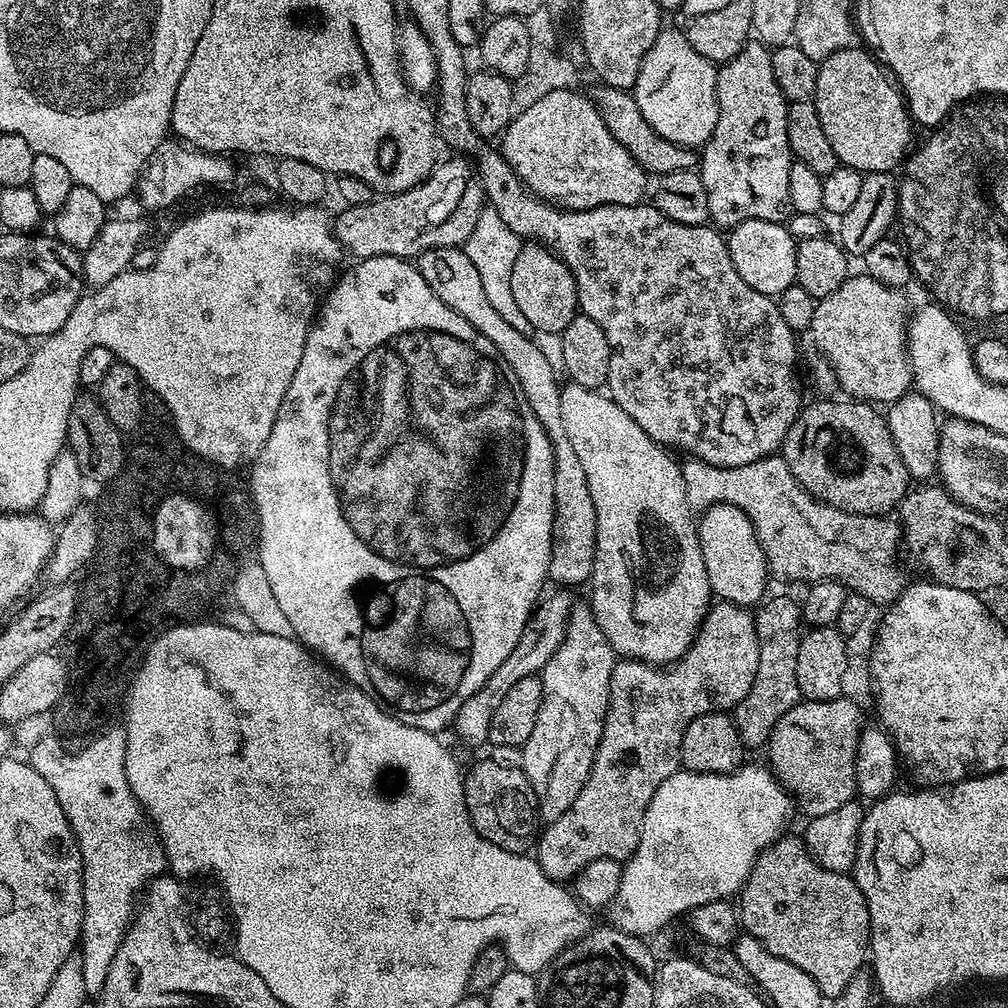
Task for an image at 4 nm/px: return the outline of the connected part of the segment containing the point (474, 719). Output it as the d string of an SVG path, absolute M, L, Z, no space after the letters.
M556 590L556 593L548 601L546 601L547 599L543 601L543 604L545 603L544 609L542 609L542 604L542 607L532 614L527 628L518 638L514 650L510 650L506 662L502 662L502 666L498 666L498 670L494 670L494 674L490 674L490 678L485 684L474 694L470 694L470 698L466 698L466 702L462 702L462 706L456 711L450 728L451 731L456 731L457 738L466 747L480 748L483 744L489 743L488 735L490 734L492 718L495 716L498 706L504 701L506 690L522 678L543 672L546 662L550 662L554 650L558 650L566 630L568 612L574 603L573 597L568 597L564 592L567 591Z

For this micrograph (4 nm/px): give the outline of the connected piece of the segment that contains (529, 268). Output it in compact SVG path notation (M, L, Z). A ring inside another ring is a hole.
M540 242L521 243L510 274L510 294L514 294L514 302L518 302L518 310L522 310L522 318L532 330L562 334L578 314L574 274L551 248Z

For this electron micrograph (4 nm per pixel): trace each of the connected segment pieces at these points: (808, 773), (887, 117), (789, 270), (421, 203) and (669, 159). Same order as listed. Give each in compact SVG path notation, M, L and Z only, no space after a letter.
M841 698L839 700L805 700L801 699L774 726L766 745L767 763L780 785L794 797L797 805L804 804L805 817L830 814L830 810L838 810L838 806L853 803L856 790L856 751L860 741L861 705L855 700Z
M859 47L840 48L819 61L814 97L818 119L843 167L865 174L892 172L905 159L914 124L899 87L886 75L877 57L867 47Z
M747 220L727 233L728 253L742 278L754 290L770 297L777 297L782 290L796 283L796 245L797 241L783 228L783 223L775 220Z
M441 159L427 180L410 190L384 194L362 206L341 207L341 212L334 216L334 235L341 249L362 261L371 256L417 258L426 251L440 248L440 228L446 222L450 226L468 190L466 182L470 174L478 174L467 159L452 159L456 160Z
M607 86L599 87L590 92L590 96L602 114L602 122L606 122L610 134L614 134L618 142L622 142L622 146L640 163L645 173L656 172L657 177L662 177L671 172L690 172L697 167L697 149L684 148L681 144L675 144L659 136L650 126L650 122L642 118L642 110L638 110L638 102L631 91Z

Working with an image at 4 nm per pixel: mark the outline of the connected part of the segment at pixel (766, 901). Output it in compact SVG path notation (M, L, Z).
M785 834L760 851L748 876L748 883L738 893L739 900L739 927L744 927L747 935L758 938L770 954L786 958L786 962L794 962L794 966L806 970L806 974L814 978L821 997L838 997L846 990L851 978L861 971L863 962L865 965L872 927L864 891L848 872L835 872L822 867L799 835Z

